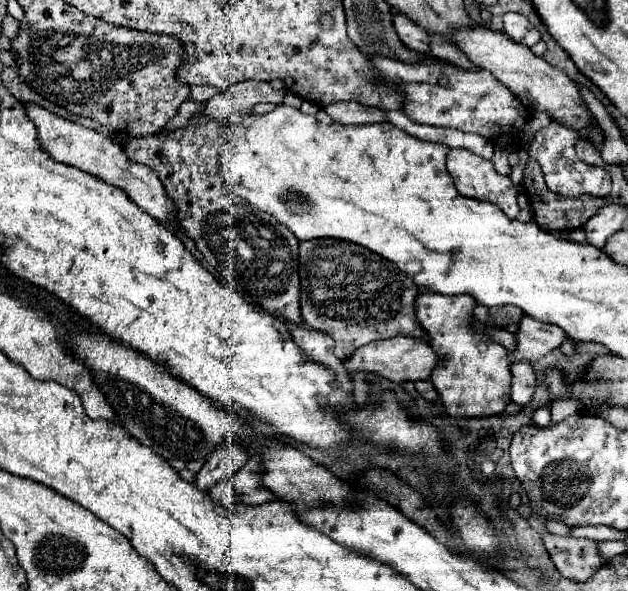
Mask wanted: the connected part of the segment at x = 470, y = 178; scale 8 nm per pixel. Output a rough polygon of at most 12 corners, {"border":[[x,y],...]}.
{"border":[[450,149],[446,165],[460,195],[490,201],[510,219],[518,189],[492,161]]}

